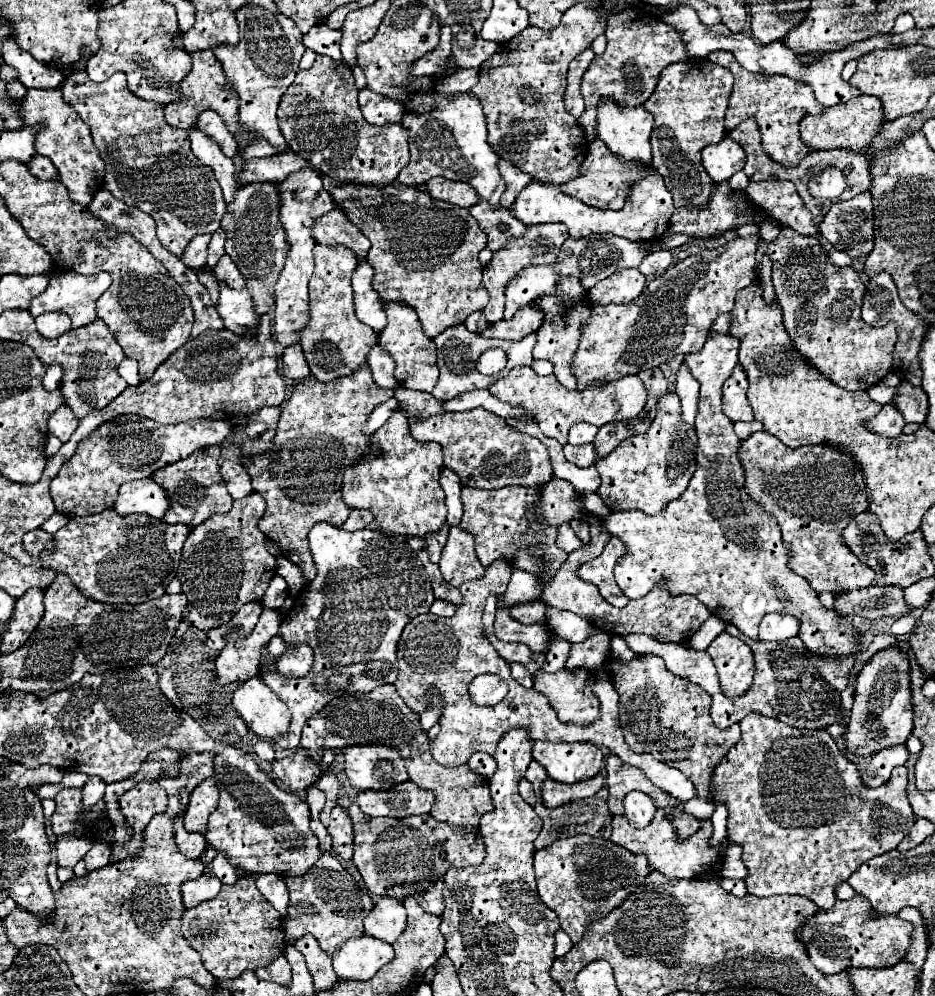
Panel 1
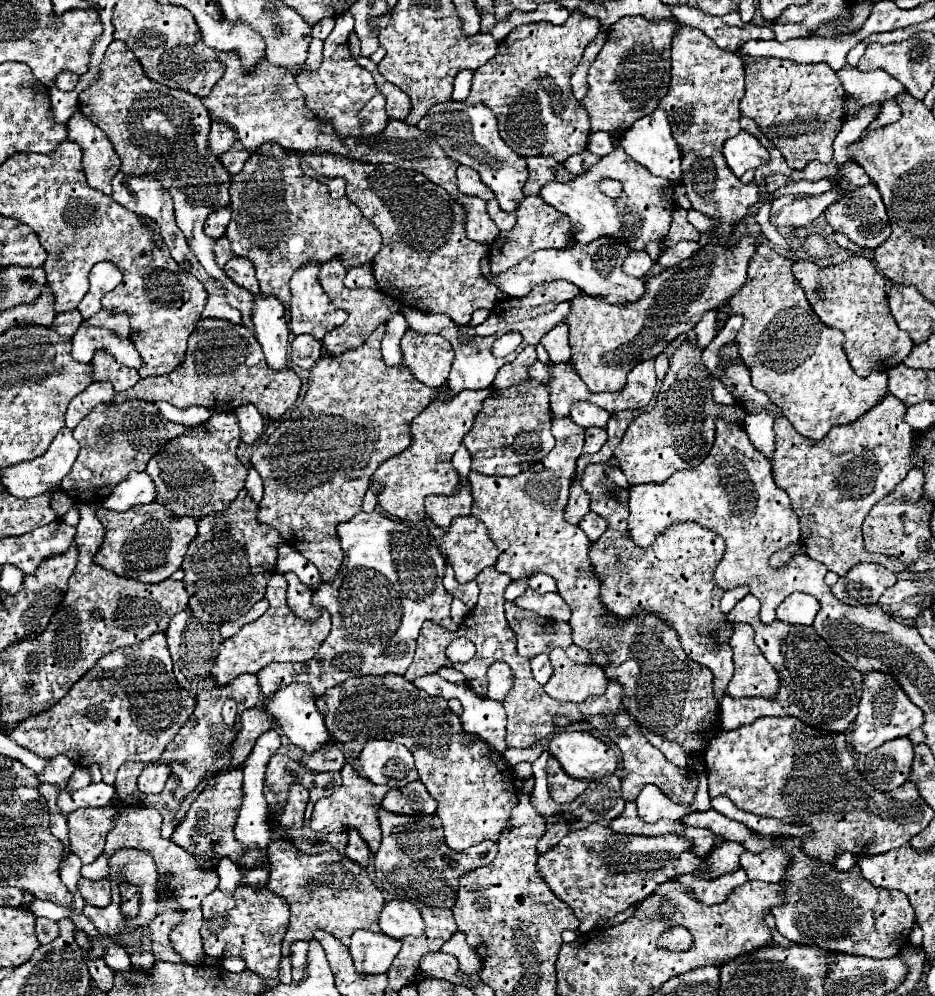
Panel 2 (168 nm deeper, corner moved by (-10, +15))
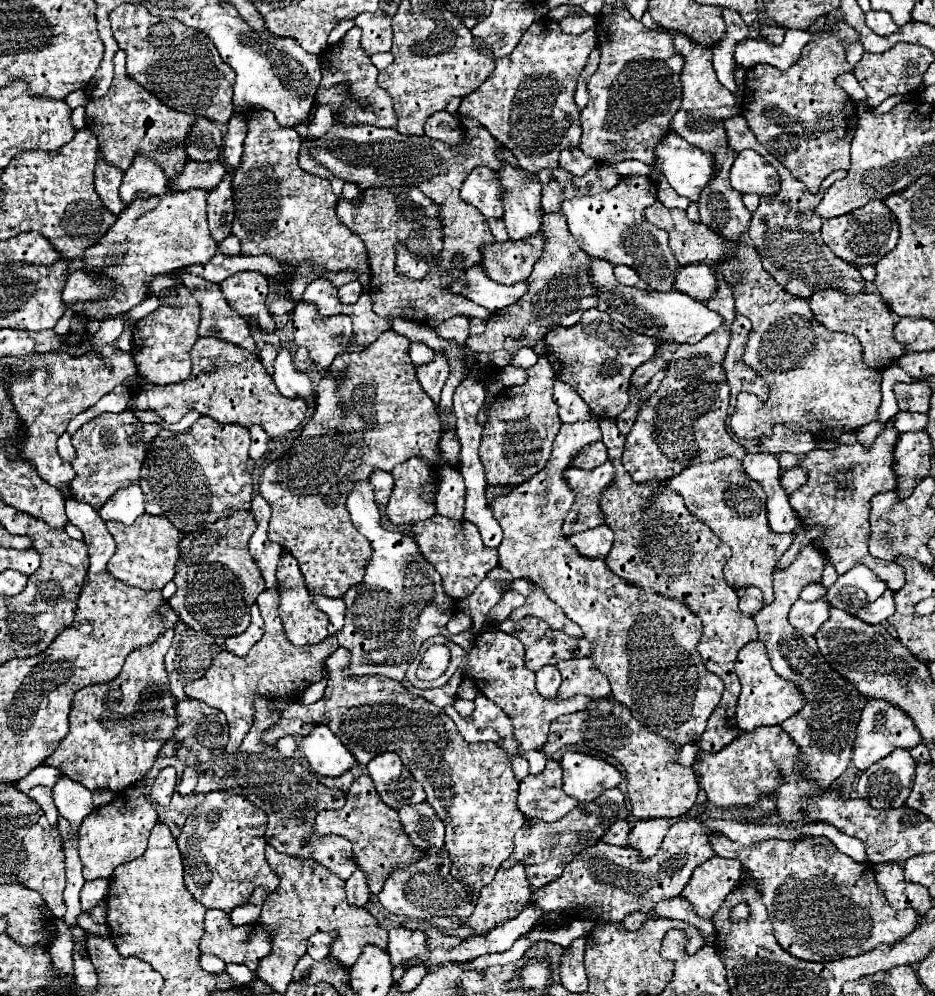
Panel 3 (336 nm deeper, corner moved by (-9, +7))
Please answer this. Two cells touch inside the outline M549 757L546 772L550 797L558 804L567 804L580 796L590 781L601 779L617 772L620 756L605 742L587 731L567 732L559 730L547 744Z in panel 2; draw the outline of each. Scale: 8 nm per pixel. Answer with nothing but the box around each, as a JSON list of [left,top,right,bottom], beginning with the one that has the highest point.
[[547,730,620,781],[546,755,590,804]]

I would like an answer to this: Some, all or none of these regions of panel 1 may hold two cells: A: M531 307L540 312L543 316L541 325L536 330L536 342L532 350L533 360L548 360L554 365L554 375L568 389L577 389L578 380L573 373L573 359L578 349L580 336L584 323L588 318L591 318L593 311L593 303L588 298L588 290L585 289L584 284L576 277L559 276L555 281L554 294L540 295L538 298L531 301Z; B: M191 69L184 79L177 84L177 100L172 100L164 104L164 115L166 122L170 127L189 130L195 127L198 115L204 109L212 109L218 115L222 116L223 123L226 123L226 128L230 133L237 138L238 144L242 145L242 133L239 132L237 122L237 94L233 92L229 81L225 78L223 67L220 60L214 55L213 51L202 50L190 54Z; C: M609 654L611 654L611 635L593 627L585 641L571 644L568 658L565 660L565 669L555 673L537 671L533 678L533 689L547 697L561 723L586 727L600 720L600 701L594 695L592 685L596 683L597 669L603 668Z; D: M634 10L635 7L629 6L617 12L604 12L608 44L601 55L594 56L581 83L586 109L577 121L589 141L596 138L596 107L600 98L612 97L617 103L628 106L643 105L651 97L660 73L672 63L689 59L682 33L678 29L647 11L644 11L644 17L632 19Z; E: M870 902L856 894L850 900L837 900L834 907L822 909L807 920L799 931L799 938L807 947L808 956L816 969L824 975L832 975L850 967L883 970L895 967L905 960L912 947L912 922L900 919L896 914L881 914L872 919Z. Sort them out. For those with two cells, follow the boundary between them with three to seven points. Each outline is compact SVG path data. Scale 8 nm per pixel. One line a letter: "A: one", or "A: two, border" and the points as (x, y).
A: one
B: one
C: two, border (564, 669), (582, 667), (595, 671)
D: one
E: one

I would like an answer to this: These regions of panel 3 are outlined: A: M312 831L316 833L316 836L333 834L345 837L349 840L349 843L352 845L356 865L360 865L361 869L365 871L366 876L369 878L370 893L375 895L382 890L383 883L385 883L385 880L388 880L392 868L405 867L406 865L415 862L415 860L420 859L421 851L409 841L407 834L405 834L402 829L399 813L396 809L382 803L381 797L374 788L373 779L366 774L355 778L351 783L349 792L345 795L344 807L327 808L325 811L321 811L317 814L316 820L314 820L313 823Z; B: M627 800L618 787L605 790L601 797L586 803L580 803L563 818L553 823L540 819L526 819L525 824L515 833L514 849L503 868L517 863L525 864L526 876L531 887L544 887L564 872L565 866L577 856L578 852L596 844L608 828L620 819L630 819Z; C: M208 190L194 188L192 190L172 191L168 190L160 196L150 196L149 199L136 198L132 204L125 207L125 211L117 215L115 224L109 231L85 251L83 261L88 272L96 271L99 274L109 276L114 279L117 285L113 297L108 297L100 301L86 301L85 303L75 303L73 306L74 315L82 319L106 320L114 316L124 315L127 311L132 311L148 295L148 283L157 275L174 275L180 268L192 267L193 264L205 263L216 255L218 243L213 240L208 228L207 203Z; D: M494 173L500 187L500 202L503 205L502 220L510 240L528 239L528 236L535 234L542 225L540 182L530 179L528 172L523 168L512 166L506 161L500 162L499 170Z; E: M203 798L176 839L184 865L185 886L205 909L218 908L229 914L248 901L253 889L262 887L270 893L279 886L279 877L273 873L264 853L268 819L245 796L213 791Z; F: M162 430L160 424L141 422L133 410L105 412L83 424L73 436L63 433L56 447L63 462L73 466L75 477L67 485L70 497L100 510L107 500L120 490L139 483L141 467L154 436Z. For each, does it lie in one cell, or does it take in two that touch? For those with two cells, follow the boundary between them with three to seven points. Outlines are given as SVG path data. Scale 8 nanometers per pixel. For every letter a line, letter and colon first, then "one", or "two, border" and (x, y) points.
A: one
B: one
C: one
D: one
E: one
F: two, border (71, 436), (71, 446), (75, 450), (75, 455), (69, 462)

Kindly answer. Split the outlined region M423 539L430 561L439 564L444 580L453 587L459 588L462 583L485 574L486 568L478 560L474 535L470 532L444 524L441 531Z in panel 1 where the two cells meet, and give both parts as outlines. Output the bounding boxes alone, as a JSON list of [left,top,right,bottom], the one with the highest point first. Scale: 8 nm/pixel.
[[423,524,449,564],[439,526,486,588]]

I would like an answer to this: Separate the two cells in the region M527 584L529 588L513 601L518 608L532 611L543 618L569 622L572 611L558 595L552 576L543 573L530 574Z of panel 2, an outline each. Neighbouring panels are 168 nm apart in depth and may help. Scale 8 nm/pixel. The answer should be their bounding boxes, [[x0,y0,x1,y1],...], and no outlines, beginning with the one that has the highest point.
[[527,574,557,593],[513,588,572,622]]

